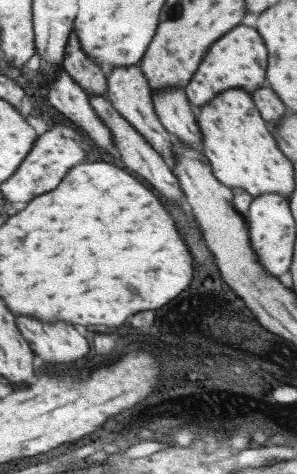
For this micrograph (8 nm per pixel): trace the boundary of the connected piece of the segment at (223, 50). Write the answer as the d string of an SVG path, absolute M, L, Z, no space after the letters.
M236 25L206 50L194 78L190 78L188 86L184 88L188 102L194 106L204 106L208 100L212 100L212 96L228 88L240 88L244 92L258 90L260 86L264 86L266 60L267 50L258 31L246 25Z

